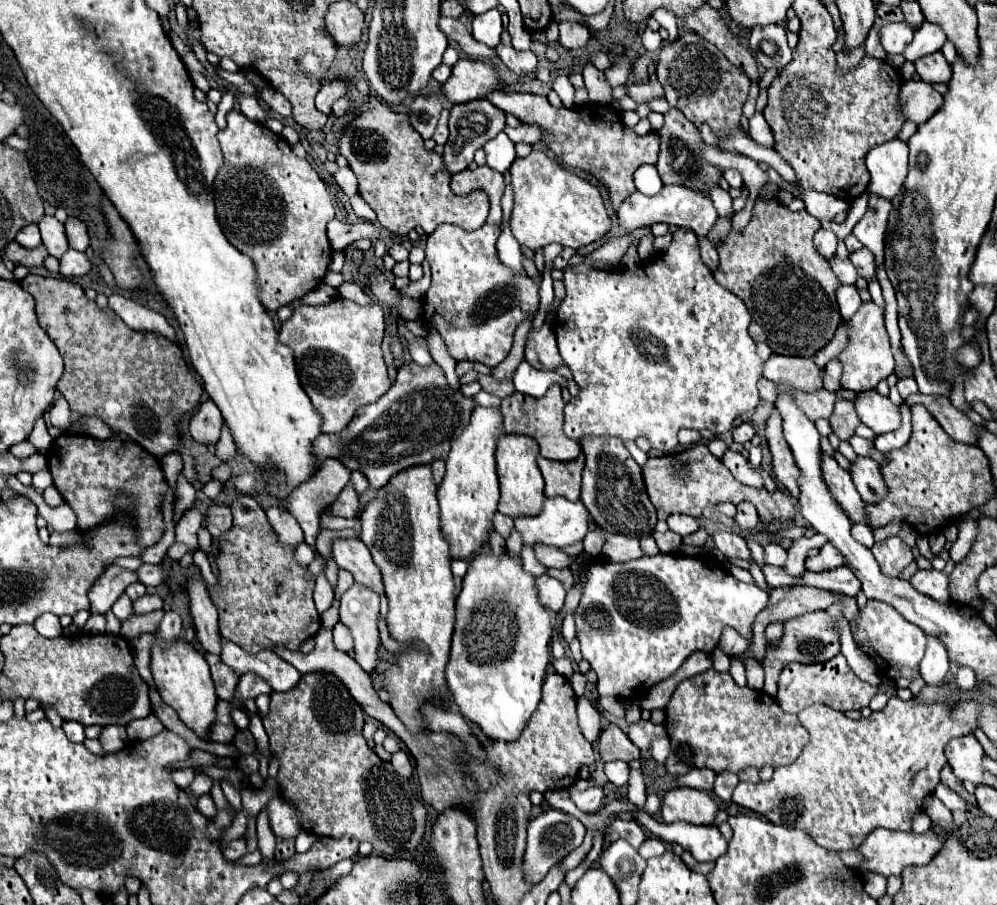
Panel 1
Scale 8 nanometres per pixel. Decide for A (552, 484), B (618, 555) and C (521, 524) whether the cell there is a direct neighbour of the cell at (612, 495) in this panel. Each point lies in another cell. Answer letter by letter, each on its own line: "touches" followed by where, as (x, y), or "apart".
A: touches (582, 474)
B: touches (623, 534)
C: touches (586, 508)

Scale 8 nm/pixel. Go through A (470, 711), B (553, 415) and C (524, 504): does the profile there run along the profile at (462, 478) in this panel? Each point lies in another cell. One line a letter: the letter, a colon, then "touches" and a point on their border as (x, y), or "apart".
A: touches (478, 551)
B: touches (504, 419)
C: touches (497, 472)

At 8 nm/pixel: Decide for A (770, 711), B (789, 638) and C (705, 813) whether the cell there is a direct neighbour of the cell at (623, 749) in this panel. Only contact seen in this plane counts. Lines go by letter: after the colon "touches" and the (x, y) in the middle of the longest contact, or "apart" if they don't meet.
A: apart
B: apart
C: apart

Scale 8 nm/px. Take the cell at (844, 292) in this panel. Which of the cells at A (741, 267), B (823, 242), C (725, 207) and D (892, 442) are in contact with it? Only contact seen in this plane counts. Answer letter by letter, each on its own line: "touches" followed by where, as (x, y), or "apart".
A: touches (837, 303)
B: apart
C: apart
D: apart

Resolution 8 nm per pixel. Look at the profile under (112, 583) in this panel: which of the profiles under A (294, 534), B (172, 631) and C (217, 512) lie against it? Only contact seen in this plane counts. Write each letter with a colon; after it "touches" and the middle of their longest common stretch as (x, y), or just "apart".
A: apart
B: apart
C: apart

